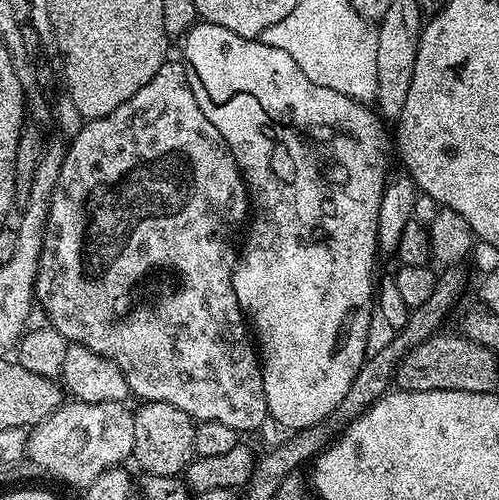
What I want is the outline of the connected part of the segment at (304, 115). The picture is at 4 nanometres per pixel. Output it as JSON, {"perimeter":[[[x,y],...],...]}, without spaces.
{"perimeter":[[[200,20],[183,36],[183,38],[181,38],[181,45],[183,45],[184,57],[182,57],[182,60],[185,62],[187,80],[191,83],[193,95],[197,99],[201,111],[205,111],[205,119],[209,119],[209,123],[213,123],[213,127],[217,127],[217,131],[221,131],[225,143],[231,148],[231,153],[235,156],[235,160],[239,162],[239,171],[243,174],[243,183],[247,187],[250,214],[252,216],[254,216],[254,214],[267,215],[267,249],[264,249],[257,241],[249,242],[244,249],[242,246],[241,252],[238,254],[235,263],[235,270],[233,271],[233,291],[237,295],[240,307],[243,309],[244,318],[246,318],[250,328],[253,330],[253,337],[257,342],[258,352],[261,354],[263,386],[265,387],[265,399],[267,400],[267,411],[270,420],[272,422],[275,420],[277,424],[284,425],[284,427],[287,428],[287,431],[296,431],[311,428],[314,425],[322,425],[330,418],[334,408],[341,403],[341,399],[344,398],[345,393],[349,390],[350,384],[353,383],[353,379],[358,373],[358,369],[362,367],[363,362],[369,353],[369,348],[367,349],[367,332],[371,329],[371,313],[373,317],[373,283],[371,287],[371,272],[375,269],[375,257],[377,258],[377,227],[379,226],[381,195],[383,194],[383,188],[387,186],[387,178],[389,176],[389,170],[387,170],[387,149],[383,146],[384,122],[381,120],[378,112],[376,112],[374,108],[368,107],[364,102],[349,99],[349,95],[341,95],[341,91],[329,91],[329,87],[321,87],[320,85],[313,84],[305,75],[305,71],[301,71],[301,67],[297,67],[297,63],[293,63],[293,55],[289,55],[277,47],[269,47],[261,39],[233,35],[233,31],[225,31],[225,27],[217,27],[213,23]]]}

